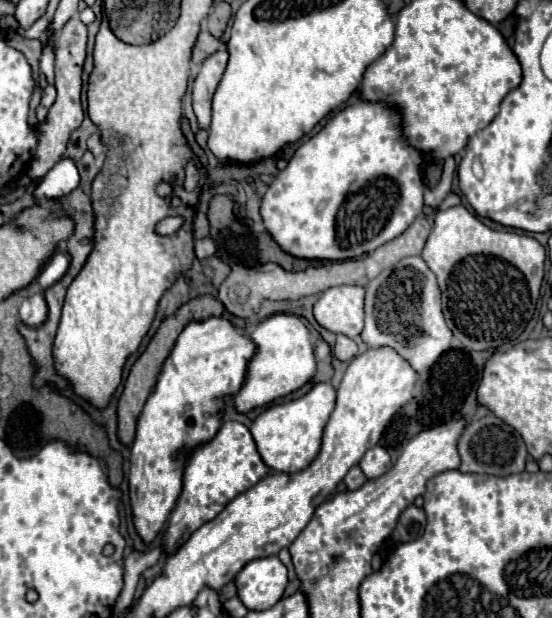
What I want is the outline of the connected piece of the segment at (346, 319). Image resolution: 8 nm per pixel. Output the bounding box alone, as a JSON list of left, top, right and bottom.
[313,286,363,338]

